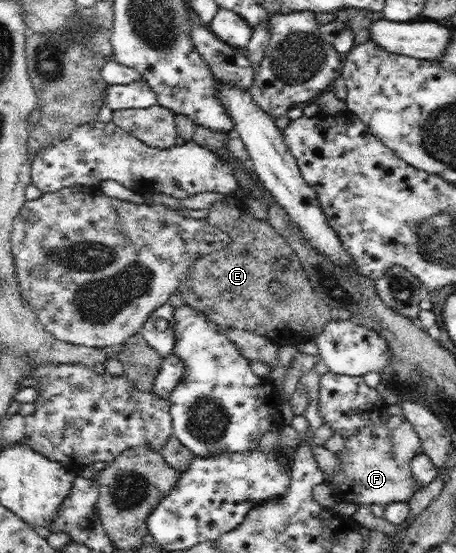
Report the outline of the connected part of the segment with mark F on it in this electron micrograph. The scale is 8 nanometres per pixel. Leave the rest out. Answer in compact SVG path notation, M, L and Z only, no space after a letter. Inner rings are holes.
M392 414L385 422L364 426L345 438L344 450L337 454L342 467L335 474L325 475L324 482L342 502L383 506L408 502L421 487L410 470L413 457L420 452L420 438L406 416Z

